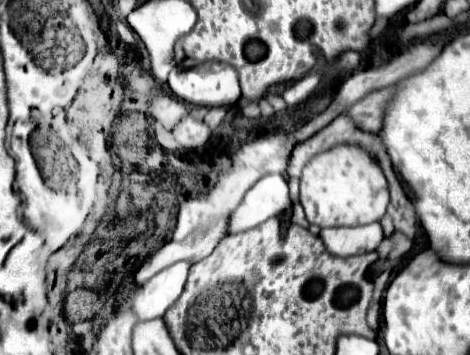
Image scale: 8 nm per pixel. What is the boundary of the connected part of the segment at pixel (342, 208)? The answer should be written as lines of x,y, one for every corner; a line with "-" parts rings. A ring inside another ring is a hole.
336,146
334,150
314,156
300,178
300,204
310,224
358,226
378,222
388,206
388,182
380,166
358,146

